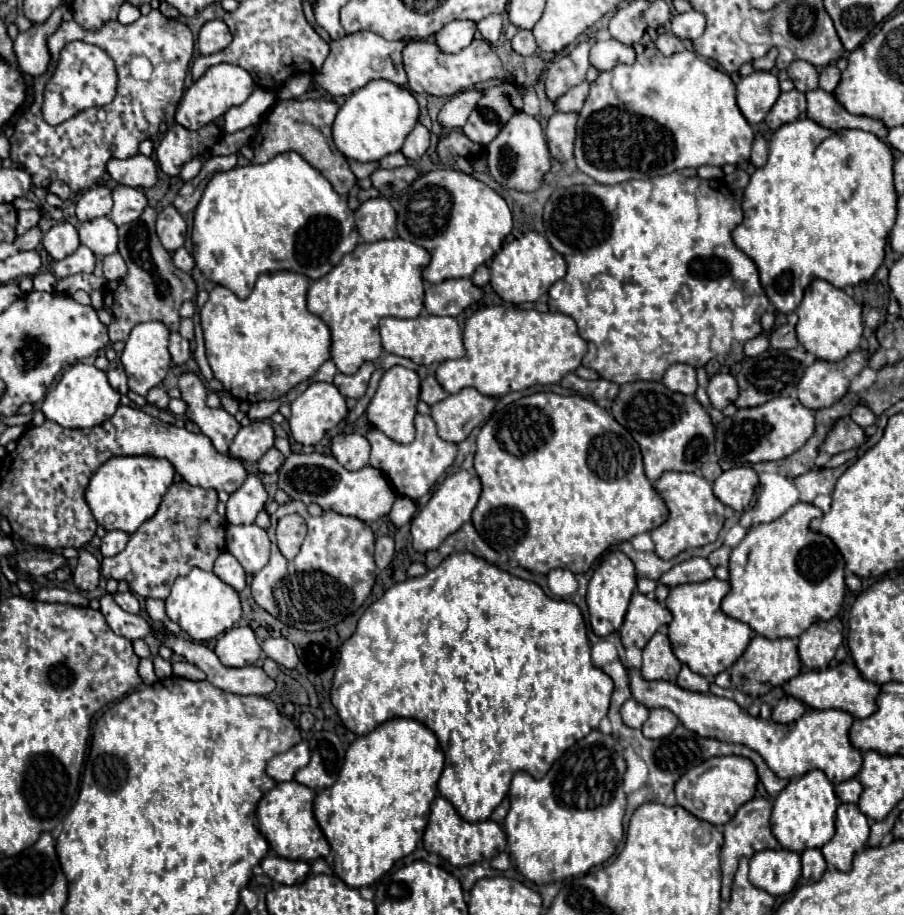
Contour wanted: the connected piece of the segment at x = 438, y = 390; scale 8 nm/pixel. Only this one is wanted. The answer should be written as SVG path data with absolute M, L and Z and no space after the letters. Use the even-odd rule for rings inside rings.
M428 375L422 379L422 385L420 385L420 399L428 405L434 405L438 403L440 399L444 399L448 393L440 387L440 383L436 381L434 375Z

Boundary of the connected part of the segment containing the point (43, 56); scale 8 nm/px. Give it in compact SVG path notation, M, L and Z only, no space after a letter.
M62 3L46 23L32 25L28 31L20 33L14 39L14 53L18 59L18 69L22 73L38 77L48 69L50 55L48 55L48 47L44 47L44 39L48 39L48 35L52 35L52 31L56 31L56 27L62 21L62 13L66 9L68 9L68 5Z

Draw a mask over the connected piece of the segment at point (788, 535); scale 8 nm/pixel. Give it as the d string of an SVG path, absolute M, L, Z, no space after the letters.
M810 503L792 505L780 519L752 529L730 553L730 593L722 599L722 611L728 617L748 623L766 639L796 639L812 623L832 619L844 601L844 559L830 537L810 531L810 521L822 517L822 511Z

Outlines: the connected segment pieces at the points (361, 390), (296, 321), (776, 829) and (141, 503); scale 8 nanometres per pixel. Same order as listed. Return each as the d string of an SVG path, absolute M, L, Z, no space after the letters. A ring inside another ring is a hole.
M364 363L354 375L344 375L344 373L336 373L334 375L334 385L338 387L338 391L344 397L352 397L352 399L360 399L366 393L370 375L374 371L374 363Z
M280 271L280 273L264 273L256 279L254 283L254 291L250 293L248 299L238 299L230 289L222 287L222 285L216 285L212 291L210 291L210 299L206 301L206 305L200 309L200 321L202 321L202 329L204 329L204 341L206 341L206 357L208 357L208 363L212 367L212 373L216 379L222 381L224 389L228 393L232 393L232 397L236 397L238 401L246 401L246 403L258 403L258 401L264 401L264 399L278 399L282 395L286 395L290 389L294 389L298 383L306 381L308 377L312 377L318 367L330 359L330 331L326 327L326 323L318 317L318 315L312 315L308 309L306 309L306 293L308 293L308 277L306 275L300 275L300 273L292 273L292 271Z
M814 769L806 773L804 777L792 779L776 797L774 811L770 817L772 835L788 851L802 853L804 849L814 849L814 847L820 849L834 835L836 809L838 809L838 799L836 799L832 783L826 779L822 771Z
M122 455L122 457L112 457L108 459L90 479L86 487L86 503L92 509L94 519L98 525L102 525L106 531L124 531L124 533L134 533L144 521L148 521L156 511L158 505L172 485L174 479L174 467L168 459L158 459L158 457L148 457L148 455Z

